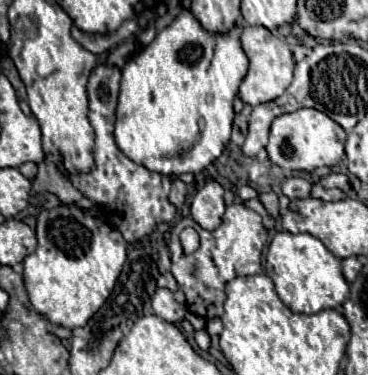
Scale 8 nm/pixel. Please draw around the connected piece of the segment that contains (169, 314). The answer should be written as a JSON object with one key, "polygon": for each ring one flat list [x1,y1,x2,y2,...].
{"polygon":[[158,289,152,297,152,309,158,317,162,317,168,323,178,323,186,315,186,307,176,303,170,289]]}

